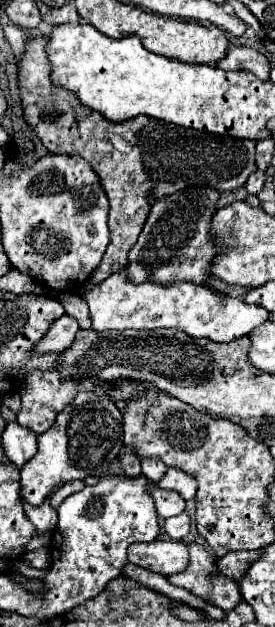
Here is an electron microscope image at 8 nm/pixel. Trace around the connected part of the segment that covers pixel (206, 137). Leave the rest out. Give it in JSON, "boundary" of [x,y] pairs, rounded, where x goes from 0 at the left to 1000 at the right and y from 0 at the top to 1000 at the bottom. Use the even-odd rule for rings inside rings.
{"boundary":[[[116,57],[95,64],[87,86],[65,99],[65,144],[87,185],[131,207],[153,230],[189,246],[298,249],[356,278],[364,293],[400,319],[393,357],[407,383],[364,424],[335,434],[327,450],[371,450],[465,421],[465,402],[516,370],[553,322],[698,297],[756,297],[793,306],[858,303],[895,293],[916,274],[931,274],[931,226],[916,223],[713,211],[524,185],[429,198],[393,195],[349,182],[349,175],[320,175],[320,169],[305,169],[255,144],[189,137],[167,70],[175,64],[160,57]]]}

